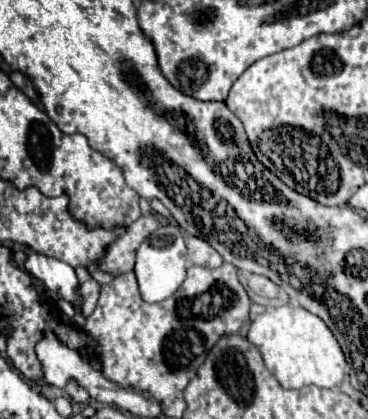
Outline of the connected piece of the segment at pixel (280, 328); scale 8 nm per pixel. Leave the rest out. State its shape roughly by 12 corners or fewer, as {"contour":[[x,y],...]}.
{"contour":[[281,286],[247,338],[283,388],[339,386],[347,360]]}

